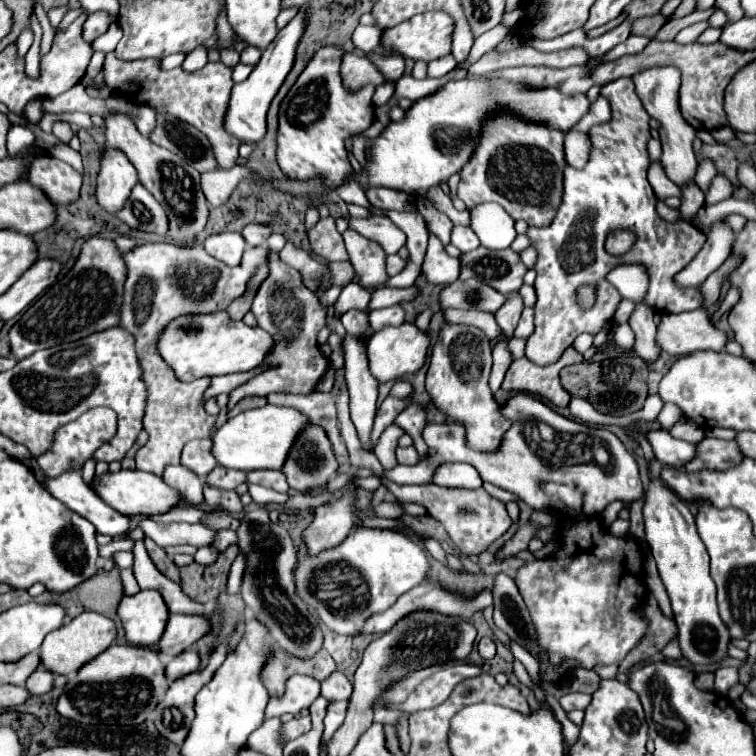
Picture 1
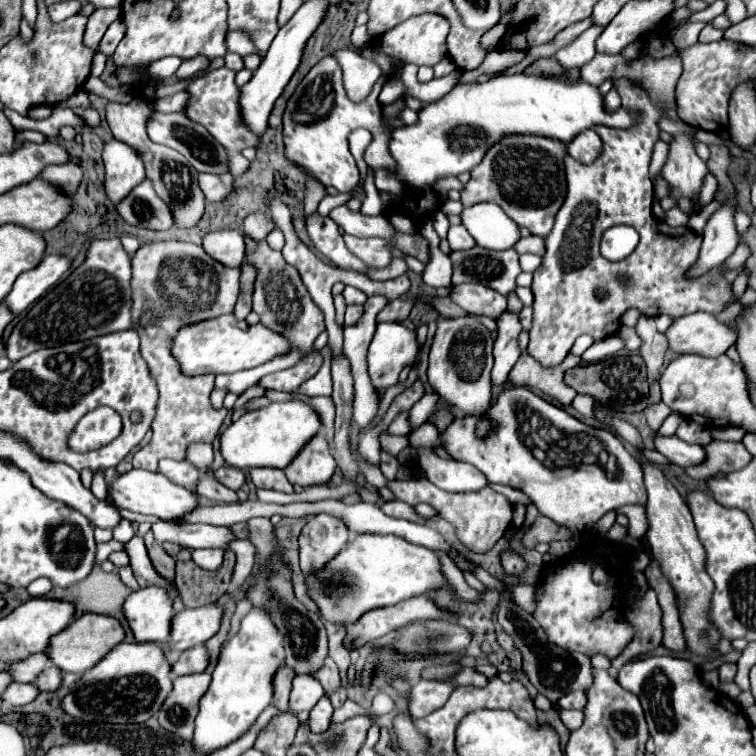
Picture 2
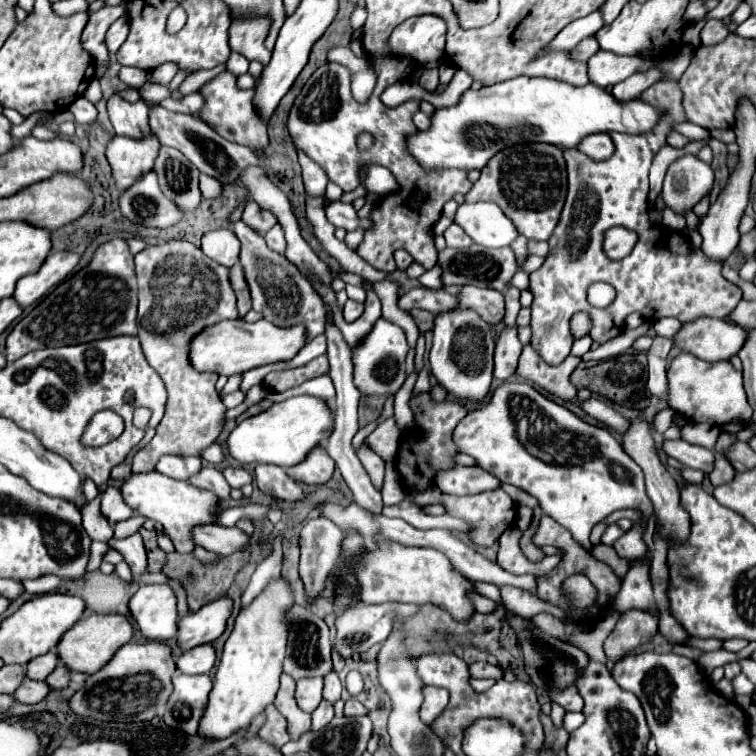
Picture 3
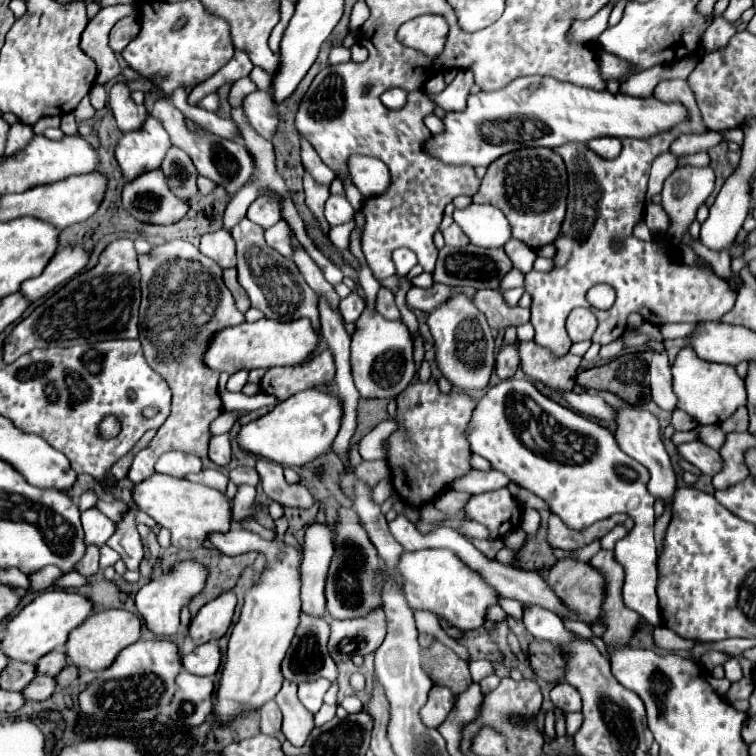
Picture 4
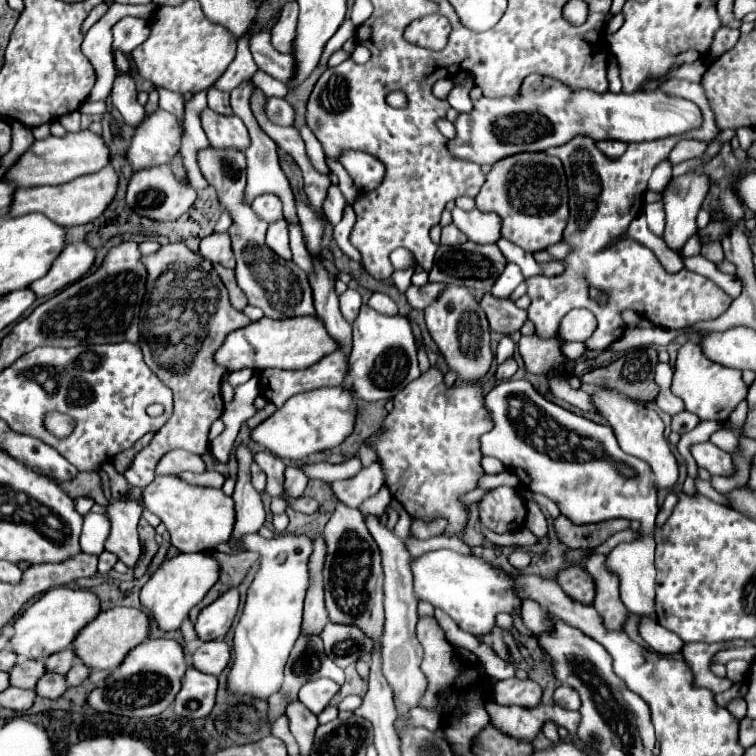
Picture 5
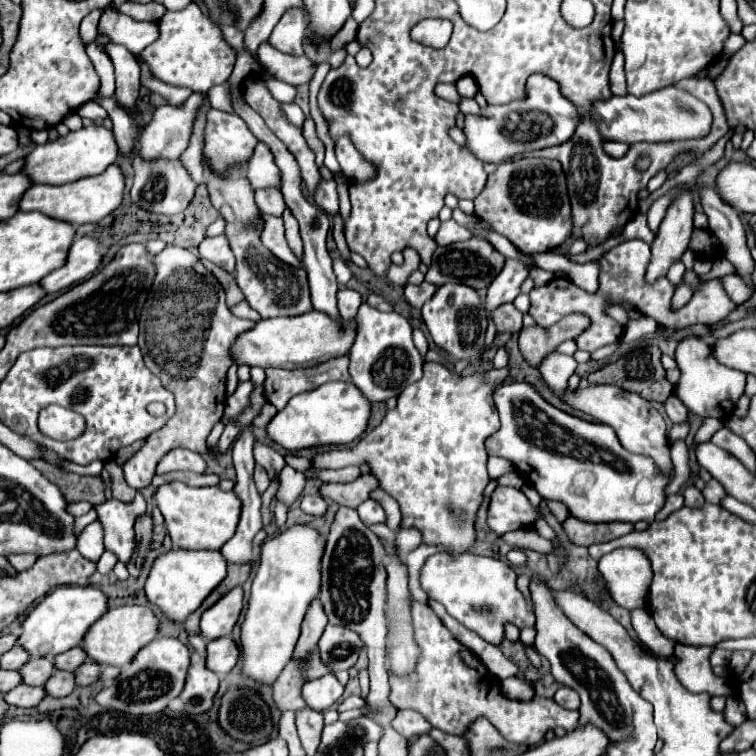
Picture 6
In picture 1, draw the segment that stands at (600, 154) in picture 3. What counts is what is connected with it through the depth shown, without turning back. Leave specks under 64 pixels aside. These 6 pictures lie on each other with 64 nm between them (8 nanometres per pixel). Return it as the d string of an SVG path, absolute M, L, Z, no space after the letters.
M568 132L566 142L564 142L564 154L566 154L566 164L572 168L582 168L584 162L588 160L588 134L586 132Z

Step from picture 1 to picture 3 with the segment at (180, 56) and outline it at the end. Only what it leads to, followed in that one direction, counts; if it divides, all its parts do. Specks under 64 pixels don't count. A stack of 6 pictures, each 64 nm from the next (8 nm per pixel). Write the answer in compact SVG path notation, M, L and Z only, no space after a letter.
M165 63L156 67L152 71L147 71L146 77L148 81L153 83L169 85L178 69L178 66L174 63Z

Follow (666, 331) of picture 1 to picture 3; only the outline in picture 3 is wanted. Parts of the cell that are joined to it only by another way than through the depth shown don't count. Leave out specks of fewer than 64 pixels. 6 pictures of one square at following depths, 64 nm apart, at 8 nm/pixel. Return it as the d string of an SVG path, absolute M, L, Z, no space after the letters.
M696 318L684 322L682 328L674 334L674 346L682 352L690 352L702 360L716 362L728 360L736 354L746 338L746 330L736 324L728 324L720 318Z

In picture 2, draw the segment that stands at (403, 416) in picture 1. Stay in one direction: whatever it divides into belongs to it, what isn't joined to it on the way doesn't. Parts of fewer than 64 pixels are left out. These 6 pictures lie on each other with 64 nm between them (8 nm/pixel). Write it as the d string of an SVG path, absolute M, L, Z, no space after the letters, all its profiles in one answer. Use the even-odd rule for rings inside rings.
M430 392L430 394L424 394L424 396L410 408L410 412L408 412L408 424L410 424L412 430L416 430L418 426L422 426L422 424L432 416L436 400L438 400L438 396L436 396L434 392ZM424 446L418 448L418 464L426 470L426 478L446 492L474 492L488 484L484 474L478 472L472 464L456 460L448 462Z

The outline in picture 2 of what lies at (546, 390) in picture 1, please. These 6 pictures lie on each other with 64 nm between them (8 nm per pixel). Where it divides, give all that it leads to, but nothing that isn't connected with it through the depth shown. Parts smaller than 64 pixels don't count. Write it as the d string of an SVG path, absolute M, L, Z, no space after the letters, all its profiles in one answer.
M524 352L518 358L518 362L514 364L514 368L510 370L508 384L524 386L524 388L530 388L530 390L540 390L540 392L552 396L554 400L558 400L562 406L568 406L574 400L576 392L564 384L562 376L568 368L578 366L580 360L582 358L578 358L574 354L568 354L562 364L546 368Z

